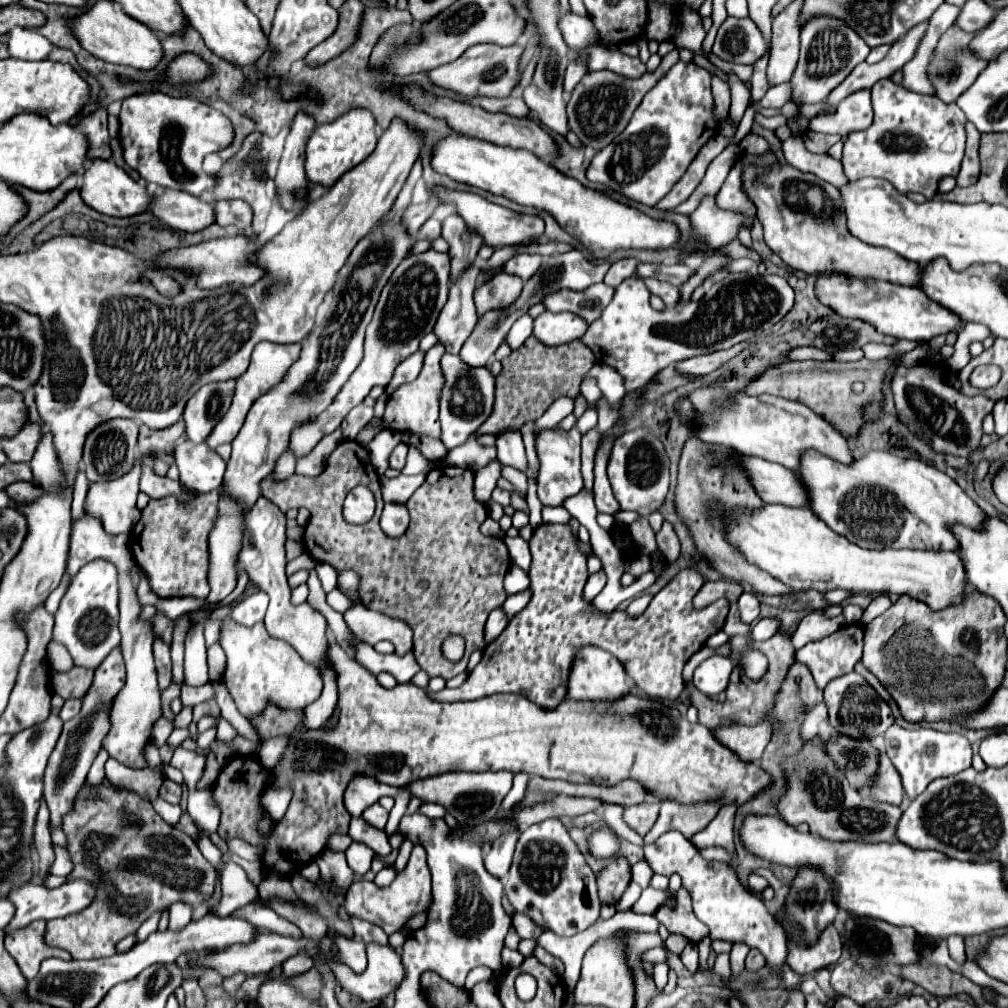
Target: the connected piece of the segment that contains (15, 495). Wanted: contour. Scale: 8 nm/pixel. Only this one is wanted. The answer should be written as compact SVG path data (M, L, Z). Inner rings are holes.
M13 482L11 486L7 486L5 492L17 502L25 502L25 500L35 500L37 496L41 496L43 488L37 488L33 484L25 484L25 482Z

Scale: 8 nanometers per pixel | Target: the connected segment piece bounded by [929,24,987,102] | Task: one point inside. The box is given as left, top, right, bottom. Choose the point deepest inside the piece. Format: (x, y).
(956, 70)

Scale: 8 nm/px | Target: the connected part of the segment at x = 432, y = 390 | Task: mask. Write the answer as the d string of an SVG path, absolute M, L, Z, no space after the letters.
M435 344L427 356L425 356L425 364L423 370L419 374L417 380L399 386L387 406L385 406L385 414L377 424L367 424L359 434L357 434L357 442L367 446L369 440L373 436L377 436L377 432L381 430L405 430L405 432L413 432L413 434L421 434L421 436L431 436L431 438L439 438L441 430L439 430L439 396L441 396L441 388L443 388L443 372L441 372L441 356L443 356L445 348L443 344Z

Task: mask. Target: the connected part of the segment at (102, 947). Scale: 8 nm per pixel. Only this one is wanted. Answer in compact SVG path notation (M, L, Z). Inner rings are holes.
M85 784L85 786L81 788L81 792L77 794L77 800L75 800L73 810L65 816L61 828L63 828L63 832L67 834L67 840L69 840L67 850L69 850L69 854L71 854L71 858L73 858L73 864L75 864L75 868L73 868L71 876L67 876L67 880L75 880L75 878L89 880L91 884L97 886L97 892L99 892L99 894L97 894L97 900L95 900L89 908L85 908L83 912L77 912L77 914L73 914L73 916L57 918L57 920L49 920L49 922L47 922L47 928L45 928L45 944L51 944L51 946L55 946L55 948L67 950L75 960L91 960L91 958L113 956L113 954L115 954L115 944L117 944L119 940L123 940L125 936L133 934L133 932L139 928L139 924L143 924L143 920L147 920L153 912L157 912L157 910L167 910L175 900L179 900L179 894L187 898L187 900L181 900L181 902L189 902L189 904L199 904L199 902L211 898L211 894L213 894L215 880L217 880L217 872L215 872L215 868L203 858L203 854L199 852L197 844L195 844L185 832L179 832L177 828L165 824L163 818L153 810L151 802L149 802L149 800L143 800L143 798L141 798L139 794L135 794L135 792L115 790L115 788L109 788L109 786L105 786L105 784L99 784L99 786L95 786L95 788L91 788L91 786Z

